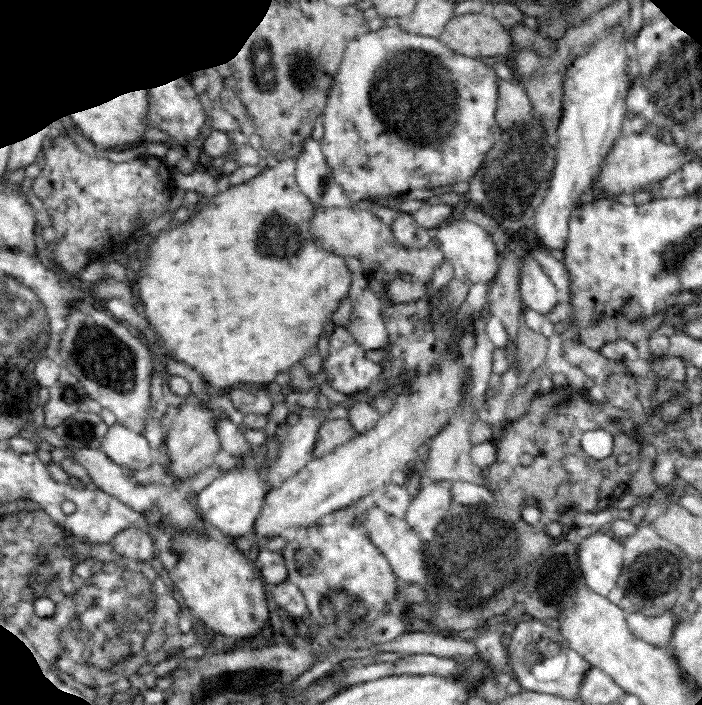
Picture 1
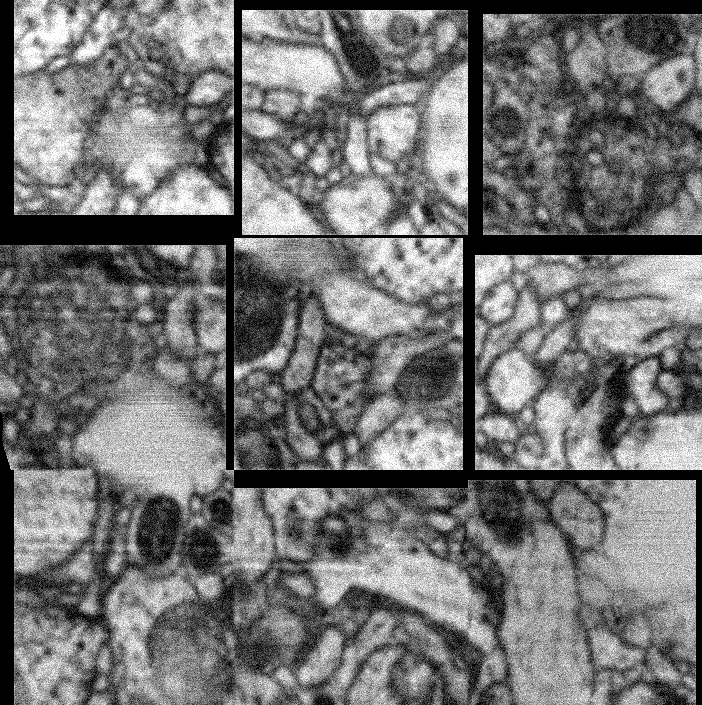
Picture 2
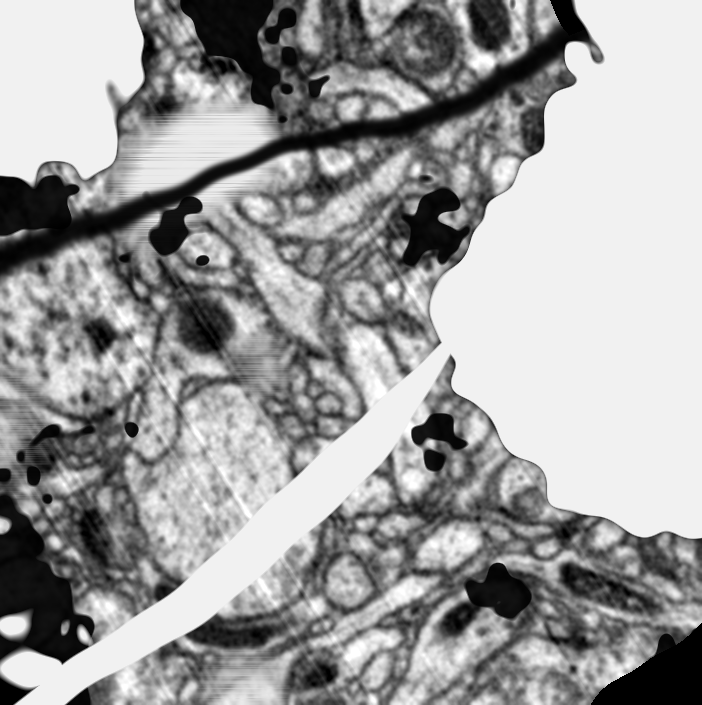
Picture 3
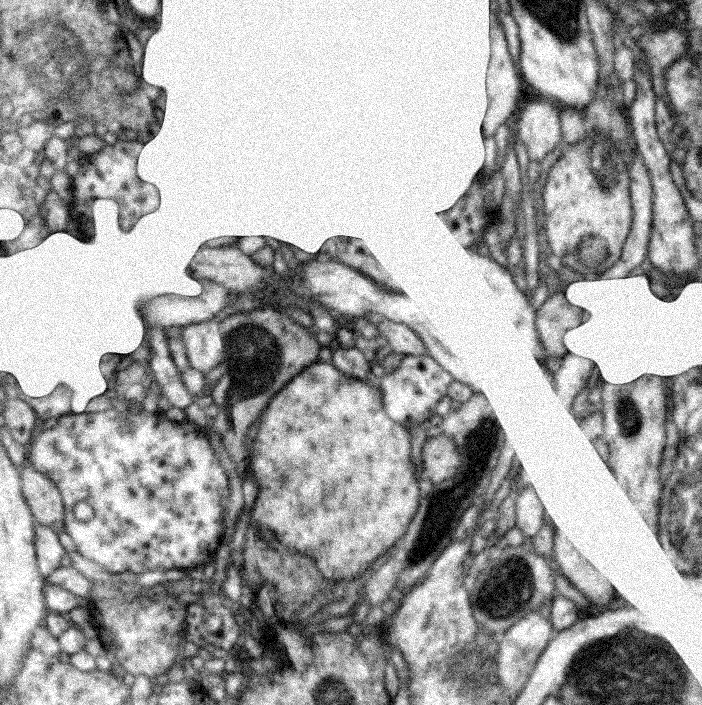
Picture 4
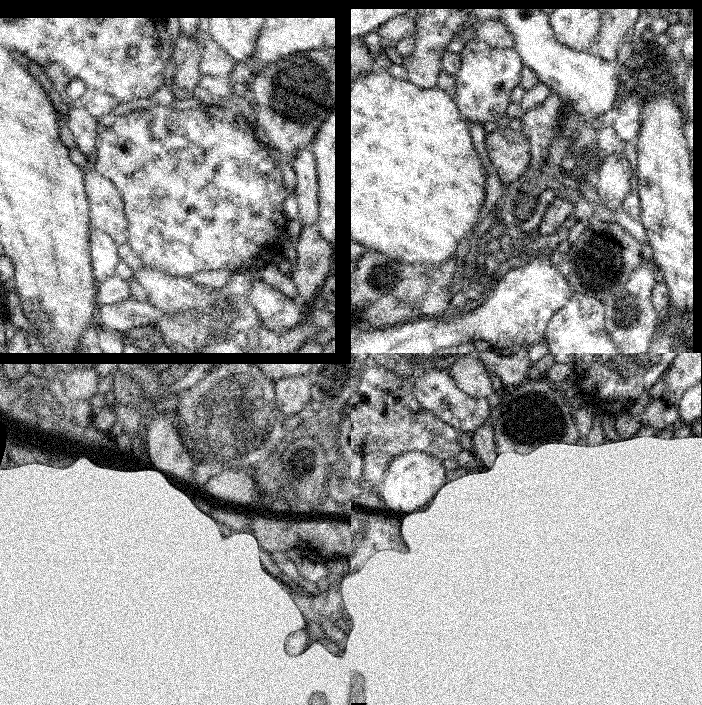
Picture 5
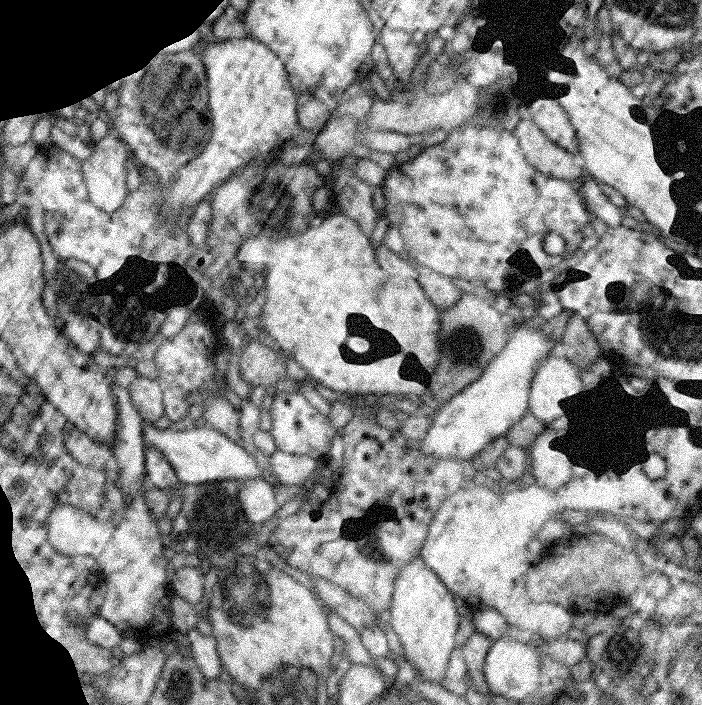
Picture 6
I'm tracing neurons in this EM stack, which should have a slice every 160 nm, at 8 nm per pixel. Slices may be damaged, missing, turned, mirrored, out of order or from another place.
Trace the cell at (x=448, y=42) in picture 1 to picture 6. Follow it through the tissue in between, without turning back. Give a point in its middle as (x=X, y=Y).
(x=546, y=158)

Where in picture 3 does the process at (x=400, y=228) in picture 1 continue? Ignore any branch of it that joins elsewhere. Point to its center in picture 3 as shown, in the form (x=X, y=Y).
(x=54, y=309)

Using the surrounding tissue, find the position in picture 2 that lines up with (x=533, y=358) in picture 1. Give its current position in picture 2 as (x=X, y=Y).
(x=552, y=273)

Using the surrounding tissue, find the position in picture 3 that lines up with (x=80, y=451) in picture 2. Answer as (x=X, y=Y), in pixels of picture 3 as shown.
(x=172, y=74)

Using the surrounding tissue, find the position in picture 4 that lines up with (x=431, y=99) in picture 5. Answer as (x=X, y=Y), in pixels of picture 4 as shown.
(x=369, y=392)

